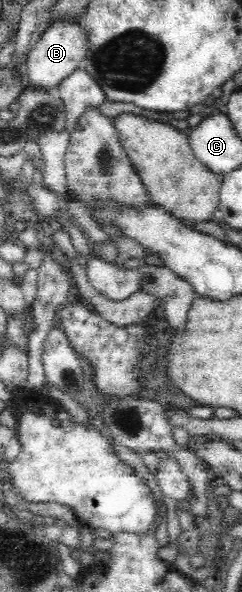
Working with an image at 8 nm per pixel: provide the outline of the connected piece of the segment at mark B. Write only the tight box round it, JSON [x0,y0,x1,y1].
[27,19,88,88]

